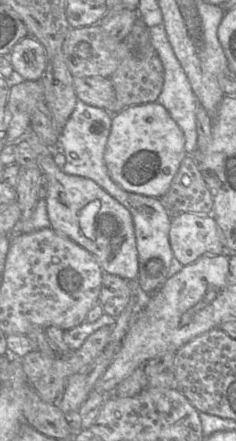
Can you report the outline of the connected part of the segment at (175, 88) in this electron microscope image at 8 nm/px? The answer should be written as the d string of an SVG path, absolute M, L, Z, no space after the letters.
M164 24L153 26L148 30L152 45L163 64L165 74L163 88L156 102L164 106L172 119L178 124L185 136L186 152L193 155L198 150L197 107L199 102L184 69L172 49Z

